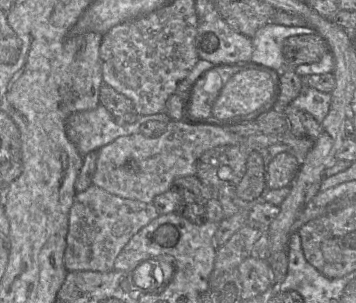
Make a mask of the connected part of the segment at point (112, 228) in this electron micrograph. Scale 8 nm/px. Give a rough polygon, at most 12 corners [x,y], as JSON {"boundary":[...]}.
{"boundary":[[91,184],[69,213],[64,265],[111,272],[159,216]]}

